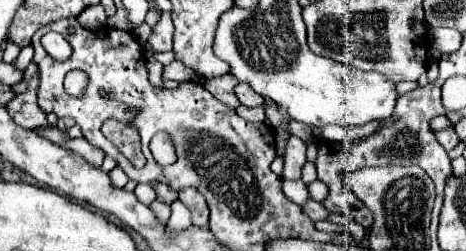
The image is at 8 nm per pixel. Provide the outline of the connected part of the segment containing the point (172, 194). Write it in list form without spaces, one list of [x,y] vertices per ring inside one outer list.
[[[154,181],[154,183],[150,183],[150,185],[152,185],[152,189],[156,191],[158,201],[162,201],[162,203],[172,203],[172,201],[176,201],[178,193],[176,193],[172,187],[168,187],[168,185],[164,185],[164,183],[158,183],[158,181]]]

